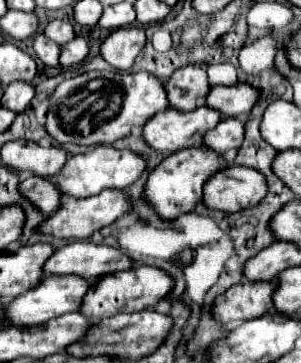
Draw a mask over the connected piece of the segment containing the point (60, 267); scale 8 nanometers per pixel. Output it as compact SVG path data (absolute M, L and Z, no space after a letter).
M74 242L74 244L68 244L64 248L58 248L52 258L46 262L44 270L50 272L50 274L78 274L82 278L102 278L104 274L112 274L116 270L130 270L134 268L134 260L128 258L126 254L122 254L120 248L116 246L96 246L92 242Z

